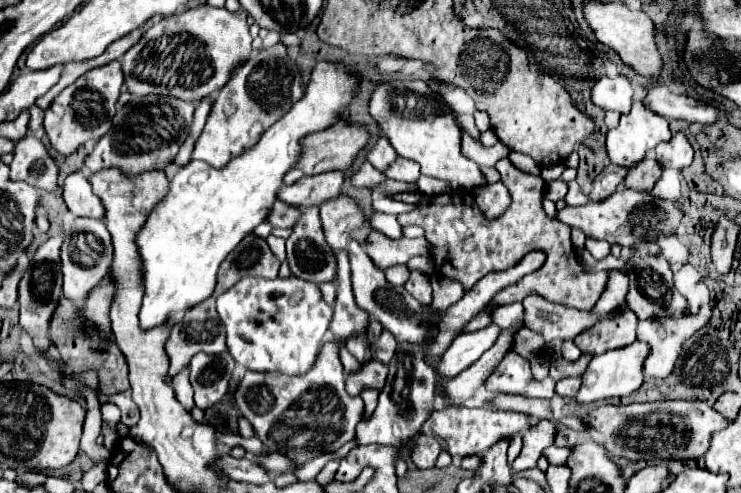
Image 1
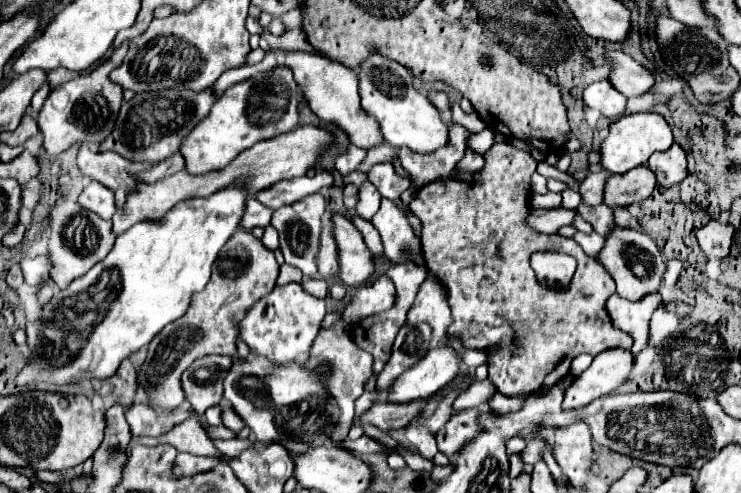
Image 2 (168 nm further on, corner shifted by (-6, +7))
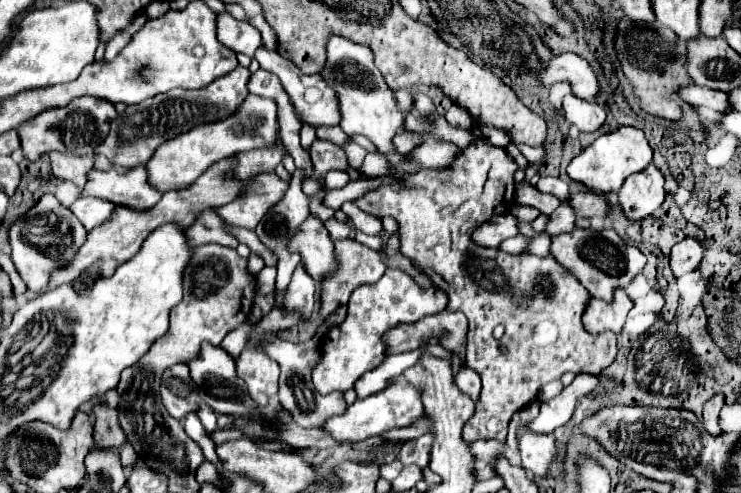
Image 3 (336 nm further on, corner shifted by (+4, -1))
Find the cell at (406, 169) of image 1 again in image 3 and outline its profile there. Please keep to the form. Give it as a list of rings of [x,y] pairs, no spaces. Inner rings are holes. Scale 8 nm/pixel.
[[[350,143],[350,145],[346,145],[346,147],[344,147],[344,151],[346,151],[346,155],[348,155],[348,163],[350,163],[354,169],[358,169],[358,167],[364,163],[366,149],[362,149],[360,145]]]

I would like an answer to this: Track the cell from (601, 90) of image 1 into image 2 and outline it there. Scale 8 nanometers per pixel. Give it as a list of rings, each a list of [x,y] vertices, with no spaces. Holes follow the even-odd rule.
[[[606,79],[586,87],[582,93],[582,101],[586,107],[598,109],[608,119],[616,119],[626,111],[626,97],[622,93],[616,93],[616,89],[612,89]]]

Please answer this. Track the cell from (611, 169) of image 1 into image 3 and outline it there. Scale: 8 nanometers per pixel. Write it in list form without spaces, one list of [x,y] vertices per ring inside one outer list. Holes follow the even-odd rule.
[[[562,201],[560,207],[550,215],[550,223],[546,225],[546,231],[550,235],[560,235],[560,233],[568,233],[574,227],[576,227],[576,213],[574,209],[570,209],[570,201]]]

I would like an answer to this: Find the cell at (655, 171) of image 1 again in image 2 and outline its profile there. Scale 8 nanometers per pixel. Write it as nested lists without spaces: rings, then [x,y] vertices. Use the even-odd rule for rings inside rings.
[[[644,165],[624,173],[624,175],[610,175],[604,185],[604,203],[614,205],[640,205],[644,199],[650,197],[652,189],[656,187],[656,177]]]

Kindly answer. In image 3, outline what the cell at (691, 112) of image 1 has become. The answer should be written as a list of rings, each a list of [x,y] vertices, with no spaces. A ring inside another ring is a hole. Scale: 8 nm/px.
[[[562,53],[554,57],[540,73],[538,79],[542,85],[554,85],[558,81],[570,81],[572,93],[576,97],[584,97],[586,101],[596,101],[602,93],[602,85],[592,71],[592,65],[576,55],[576,53]]]

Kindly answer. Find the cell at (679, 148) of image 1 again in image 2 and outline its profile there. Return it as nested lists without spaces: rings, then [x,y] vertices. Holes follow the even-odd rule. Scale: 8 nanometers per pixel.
[[[674,143],[668,151],[654,153],[648,159],[648,169],[656,173],[658,187],[670,189],[670,187],[682,183],[688,175],[688,171],[686,171],[686,153],[680,145]]]

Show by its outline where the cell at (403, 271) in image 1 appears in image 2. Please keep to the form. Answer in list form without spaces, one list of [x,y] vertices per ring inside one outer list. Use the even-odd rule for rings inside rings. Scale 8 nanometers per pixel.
[[[378,277],[372,283],[366,283],[362,287],[356,287],[348,305],[344,307],[342,319],[348,325],[358,323],[362,319],[386,311],[392,307],[394,301],[394,287],[392,281]]]

